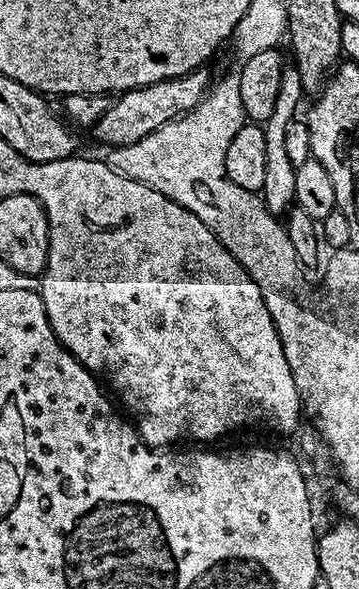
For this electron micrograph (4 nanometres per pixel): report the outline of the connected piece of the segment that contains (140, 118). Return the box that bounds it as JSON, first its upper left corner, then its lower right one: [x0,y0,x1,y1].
[92,68,212,149]

